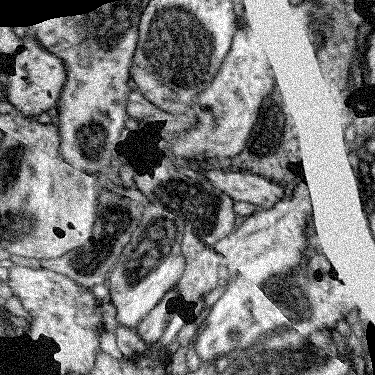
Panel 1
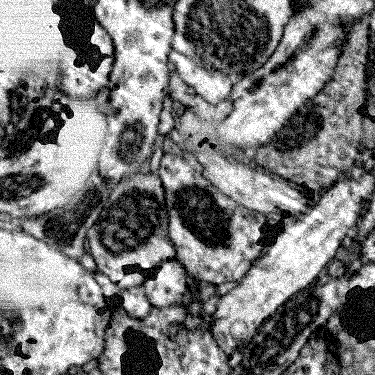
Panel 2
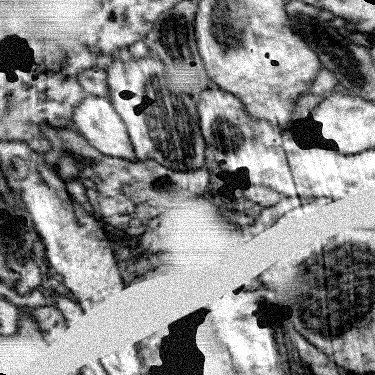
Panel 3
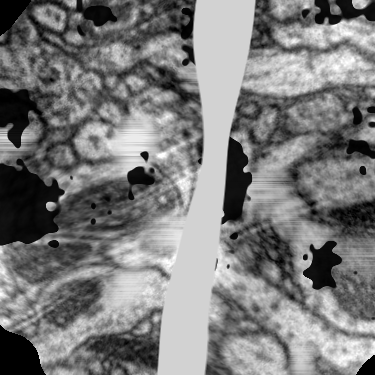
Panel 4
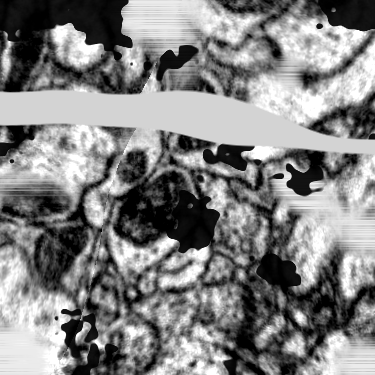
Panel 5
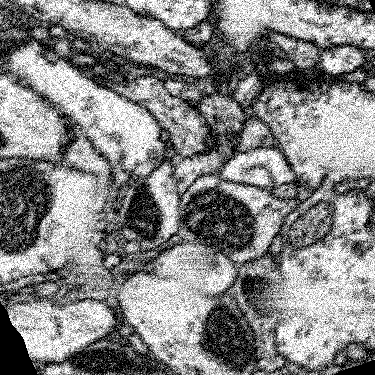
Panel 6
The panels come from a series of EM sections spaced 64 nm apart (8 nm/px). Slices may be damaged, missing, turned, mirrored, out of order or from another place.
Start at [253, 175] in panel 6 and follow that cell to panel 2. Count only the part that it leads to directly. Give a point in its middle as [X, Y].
[166, 284]

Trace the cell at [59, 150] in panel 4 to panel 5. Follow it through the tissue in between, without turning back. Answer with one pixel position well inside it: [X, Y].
[147, 286]

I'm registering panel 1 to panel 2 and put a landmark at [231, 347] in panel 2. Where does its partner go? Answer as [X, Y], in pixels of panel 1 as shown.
[224, 351]

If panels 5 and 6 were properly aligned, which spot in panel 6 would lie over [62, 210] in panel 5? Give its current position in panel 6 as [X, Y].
[230, 310]

